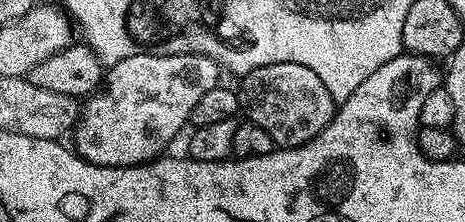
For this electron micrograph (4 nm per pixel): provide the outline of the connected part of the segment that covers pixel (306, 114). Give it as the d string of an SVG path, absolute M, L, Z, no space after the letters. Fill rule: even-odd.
M267 63L244 74L240 81L241 89L238 88L236 94L244 116L263 127L263 131L271 135L274 146L294 149L297 145L315 140L331 123L335 112L331 91L327 91L327 87L323 87L323 79L319 79L311 67L303 67L303 63Z

